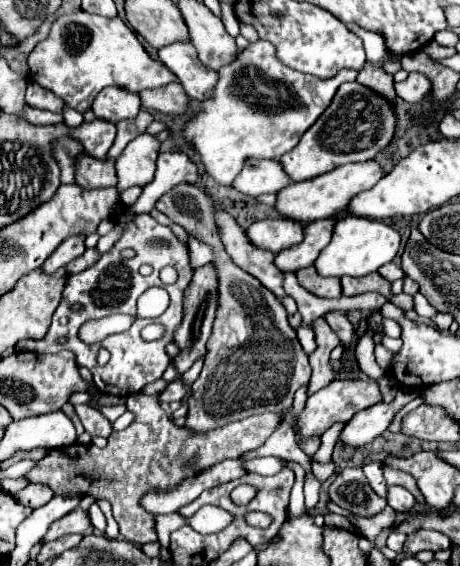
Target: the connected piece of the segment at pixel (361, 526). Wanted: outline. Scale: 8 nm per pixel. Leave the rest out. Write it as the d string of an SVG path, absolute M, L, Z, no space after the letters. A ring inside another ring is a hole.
M390 507L386 508L371 518L348 518L353 527L358 530L362 536L372 543L375 543L376 536L385 528L389 528L393 525L396 518L396 512Z

